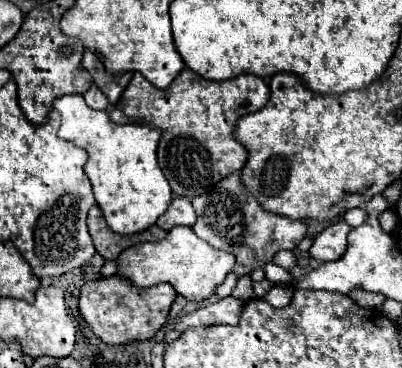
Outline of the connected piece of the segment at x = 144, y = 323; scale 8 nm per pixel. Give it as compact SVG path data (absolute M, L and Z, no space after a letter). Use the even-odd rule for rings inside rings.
M114 275L108 279L84 283L78 311L100 341L108 345L122 345L128 341L152 339L158 333L158 329L166 323L174 297L176 297L176 291L168 287L168 283L140 289L128 283L128 279Z

